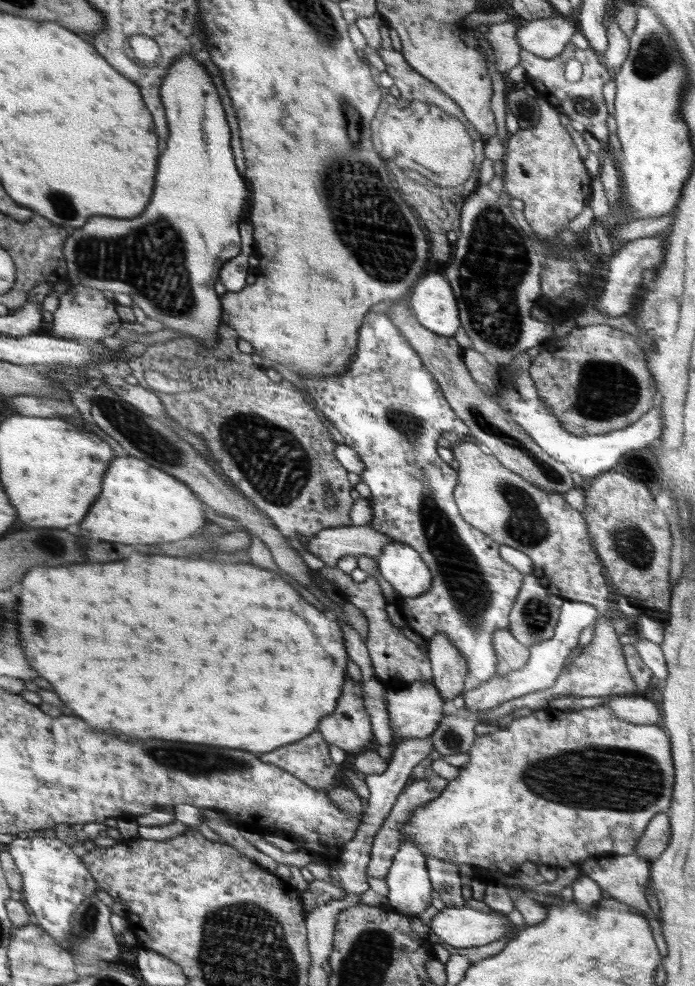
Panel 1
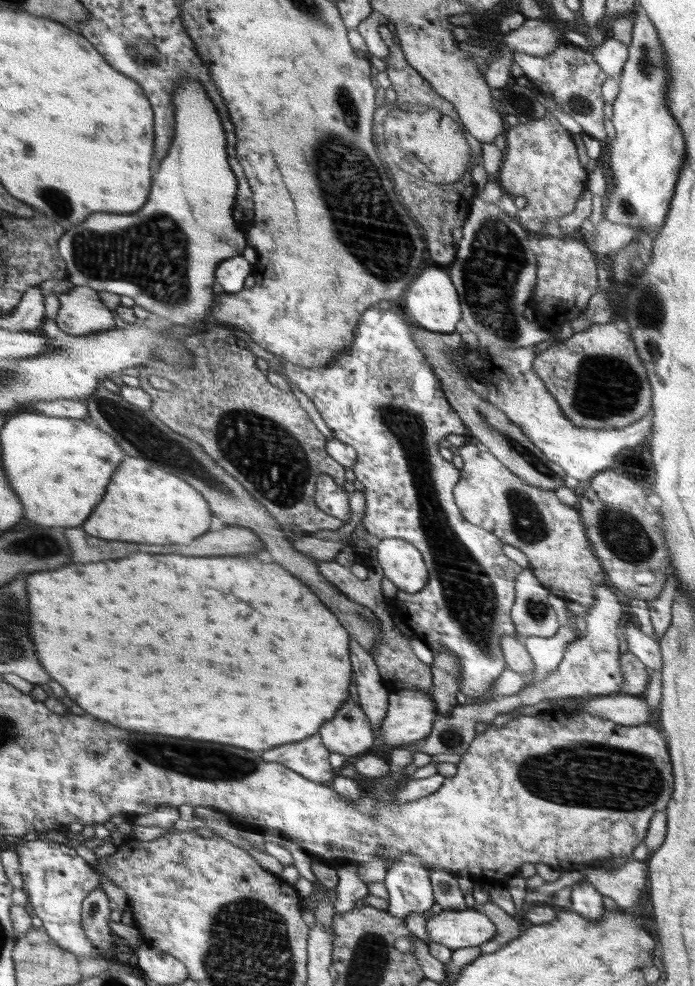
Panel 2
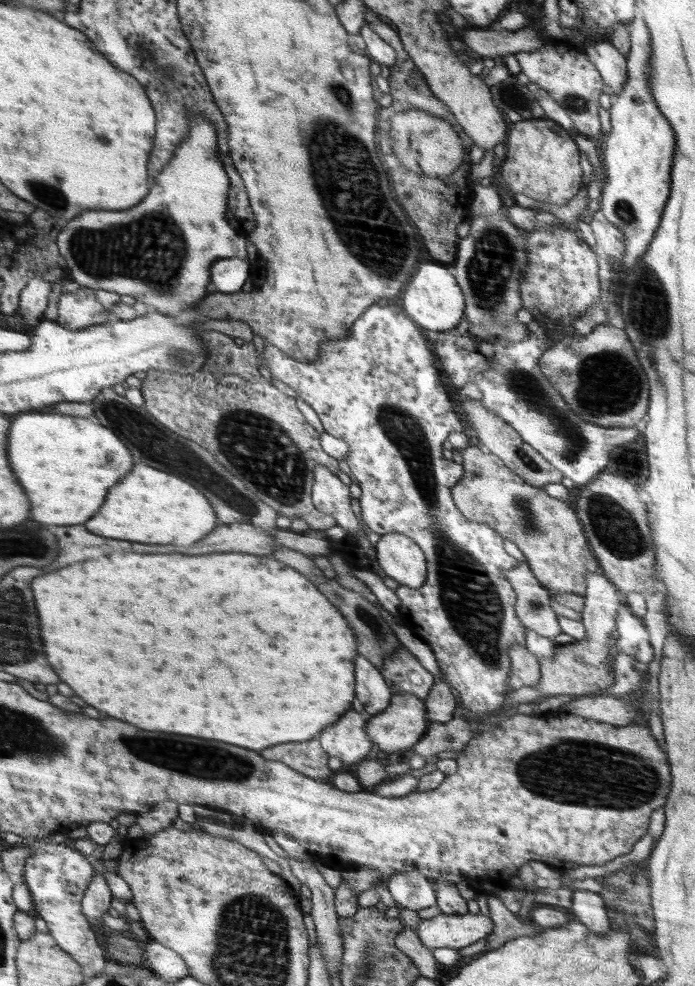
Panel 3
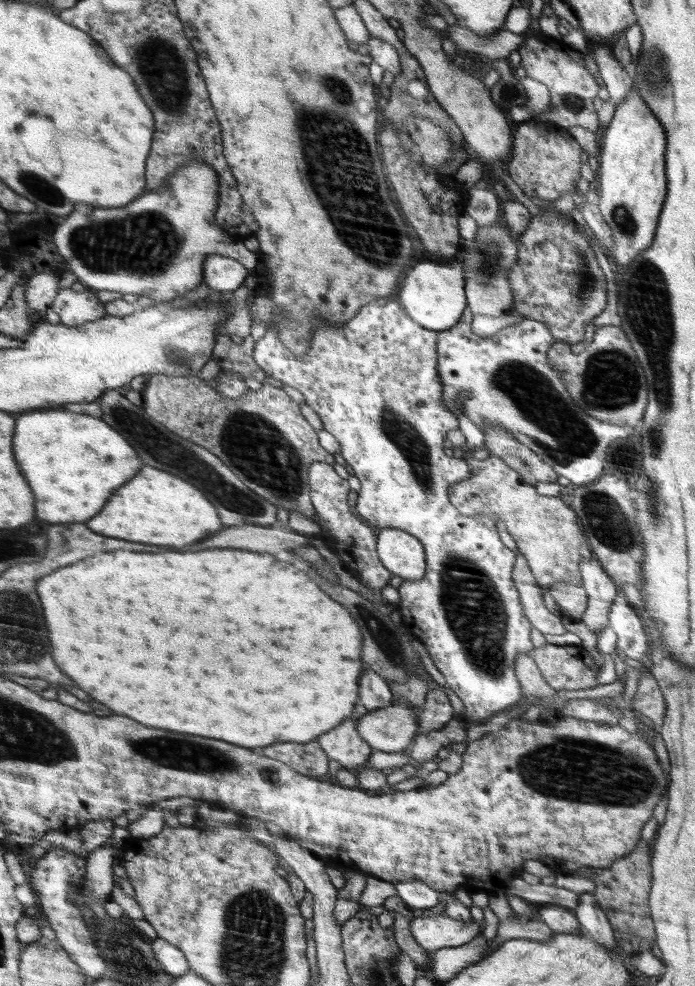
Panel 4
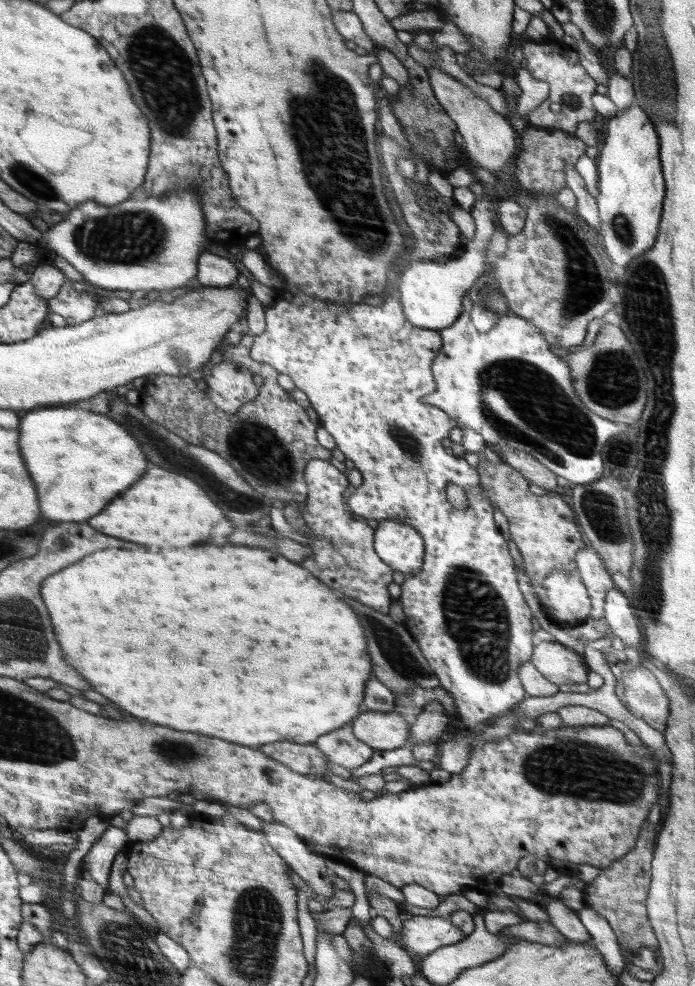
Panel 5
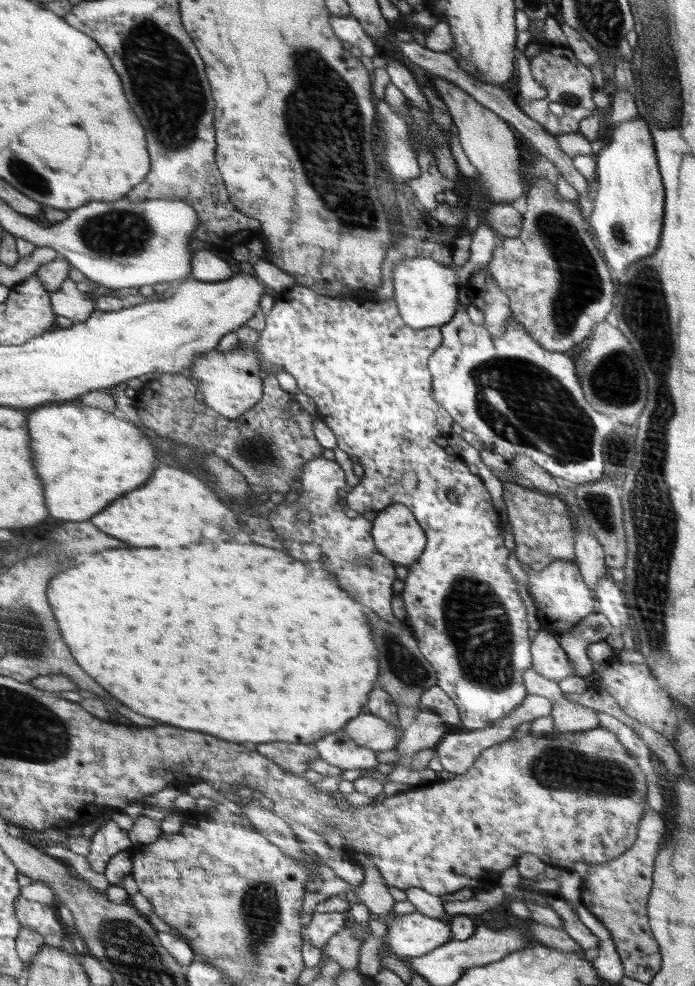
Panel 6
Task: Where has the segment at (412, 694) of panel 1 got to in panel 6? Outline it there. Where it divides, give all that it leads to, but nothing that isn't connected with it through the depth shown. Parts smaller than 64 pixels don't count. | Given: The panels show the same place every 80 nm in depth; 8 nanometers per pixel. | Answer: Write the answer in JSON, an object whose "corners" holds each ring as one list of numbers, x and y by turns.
{"corners":[[361,713,350,720,344,728,345,733,359,745,373,749,375,752,393,750,397,747,398,730,390,722,374,714]]}

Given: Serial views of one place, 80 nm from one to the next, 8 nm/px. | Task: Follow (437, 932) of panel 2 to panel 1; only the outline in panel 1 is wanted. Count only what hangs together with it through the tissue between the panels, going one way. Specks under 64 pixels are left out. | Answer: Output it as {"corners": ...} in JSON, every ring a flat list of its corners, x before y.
{"corners":[[468,905,445,907,431,922,431,932,454,948,481,947,512,934,507,914,474,910]]}

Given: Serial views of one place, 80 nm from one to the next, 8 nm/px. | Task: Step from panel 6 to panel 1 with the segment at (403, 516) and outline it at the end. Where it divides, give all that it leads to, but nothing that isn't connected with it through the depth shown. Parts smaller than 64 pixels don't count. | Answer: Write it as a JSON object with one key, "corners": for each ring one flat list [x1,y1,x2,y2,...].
{"corners":[[393,541,376,558,382,578,390,582,400,597,414,598,433,586,433,573,412,545]]}

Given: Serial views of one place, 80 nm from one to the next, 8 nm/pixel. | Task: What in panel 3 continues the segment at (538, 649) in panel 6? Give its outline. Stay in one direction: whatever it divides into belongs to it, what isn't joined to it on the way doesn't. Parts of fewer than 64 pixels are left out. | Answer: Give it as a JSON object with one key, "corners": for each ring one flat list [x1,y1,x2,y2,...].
{"corners":[[599,567,599,572,590,572,588,576,588,590,585,594,585,608,582,610,582,622,585,626,585,639,576,639,555,648,553,658,538,658,541,677,536,686,518,686,513,688,512,694,502,704,500,713,505,709,518,706,522,703,531,703,534,700,545,700,556,695,573,695,575,698,584,695,598,695,600,690,606,690,615,682,614,670,608,660,608,654,615,645,614,639,610,637,616,628,616,617,622,596,617,586,610,582]]}

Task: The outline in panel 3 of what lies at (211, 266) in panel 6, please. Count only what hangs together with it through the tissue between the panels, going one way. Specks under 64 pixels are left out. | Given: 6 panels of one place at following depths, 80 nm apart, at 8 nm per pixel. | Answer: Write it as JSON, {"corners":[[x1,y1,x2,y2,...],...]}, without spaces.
{"corners":[[227,258,213,264,213,286,220,293,240,291,248,280,246,259]]}

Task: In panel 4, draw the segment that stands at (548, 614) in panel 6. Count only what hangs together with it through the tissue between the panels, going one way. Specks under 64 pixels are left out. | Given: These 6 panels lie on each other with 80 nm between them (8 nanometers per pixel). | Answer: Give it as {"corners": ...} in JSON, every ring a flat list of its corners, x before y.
{"corners":[[557,582,553,586,548,587,550,594,554,597,554,602,560,606,562,612,562,618,580,620,581,616,585,614,586,607,588,607,588,593,582,584,570,584,569,582]]}

